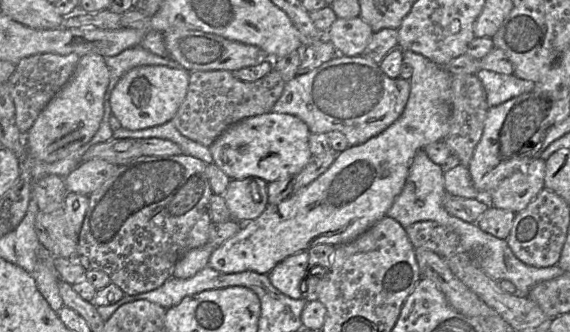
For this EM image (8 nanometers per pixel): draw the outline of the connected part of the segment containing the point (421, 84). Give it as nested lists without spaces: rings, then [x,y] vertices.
[[[403,51],[403,62],[412,68],[409,79],[410,93],[400,117],[383,132],[363,144],[349,146],[337,154],[330,167],[309,185],[293,192],[278,204],[268,204],[255,220],[242,224],[240,231],[224,244],[215,248],[209,266],[223,273],[254,271],[268,274],[279,262],[318,244],[338,246],[363,234],[386,216],[396,197],[401,193],[414,156],[433,142],[442,141],[449,132],[452,74],[421,54]]]

